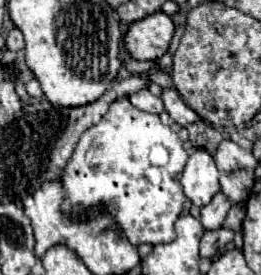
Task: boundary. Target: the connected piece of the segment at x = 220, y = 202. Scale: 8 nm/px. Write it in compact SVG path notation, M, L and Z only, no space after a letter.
M217 192L213 196L213 200L201 208L201 224L205 226L205 230L219 228L231 206L233 206L233 202L223 192Z

